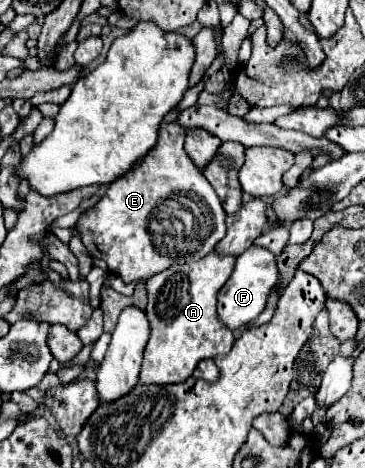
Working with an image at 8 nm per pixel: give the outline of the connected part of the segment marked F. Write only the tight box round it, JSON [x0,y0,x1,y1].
[218,246,278,330]

